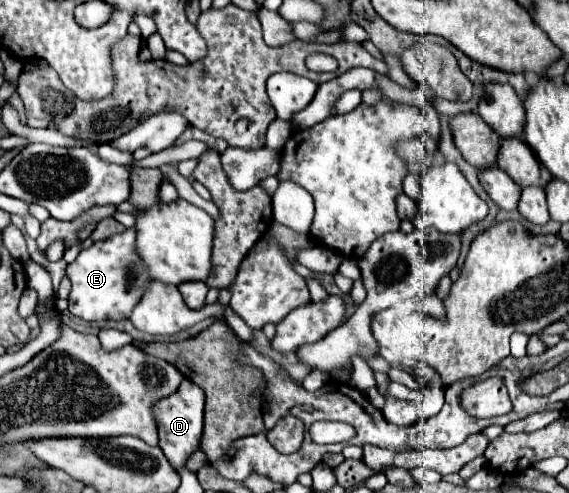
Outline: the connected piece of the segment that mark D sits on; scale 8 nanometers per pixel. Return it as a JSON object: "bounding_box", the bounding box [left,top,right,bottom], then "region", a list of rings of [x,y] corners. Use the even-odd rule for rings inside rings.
{"bounding_box":[153,379,205,469],"region":[[[183,379],[179,389],[173,395],[169,395],[153,405],[153,417],[155,417],[157,429],[159,429],[159,447],[163,449],[165,457],[169,459],[169,463],[175,469],[179,469],[179,465],[185,465],[187,457],[197,449],[197,445],[201,441],[203,405],[205,405],[203,389],[197,387],[189,379]]]}

